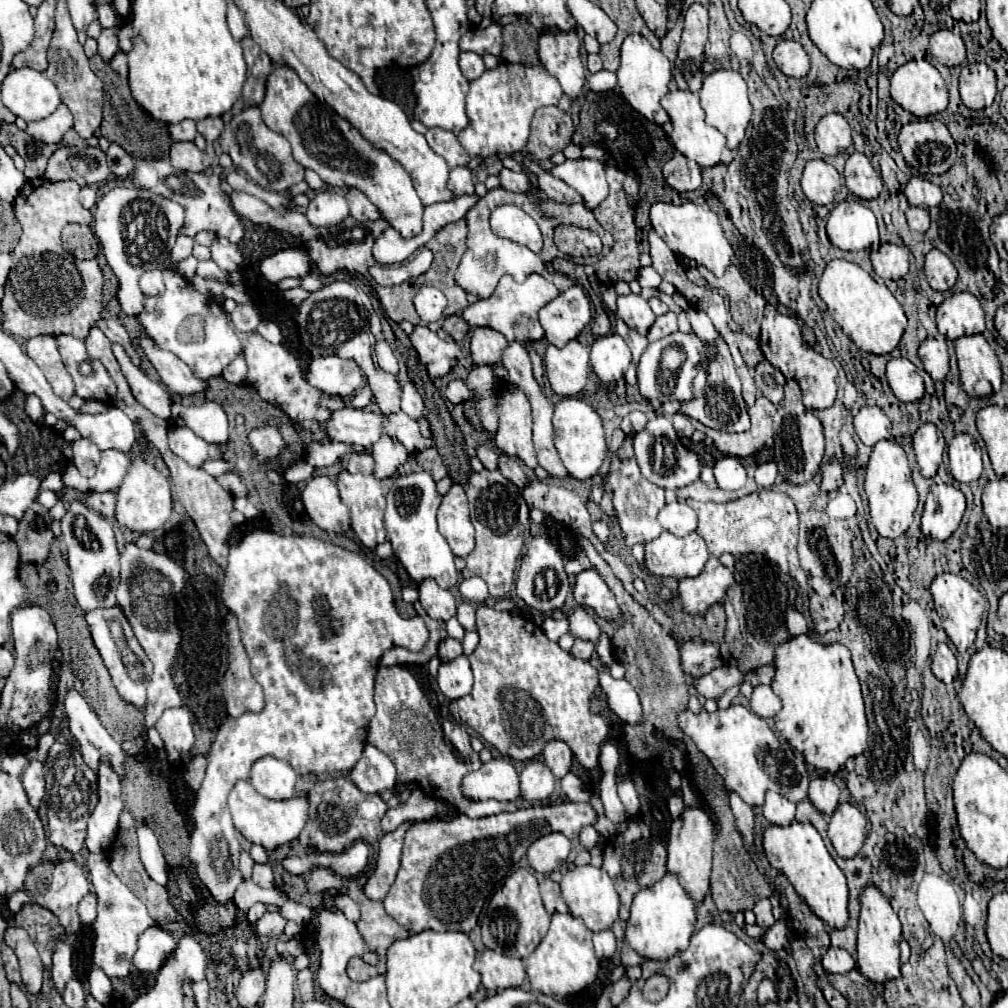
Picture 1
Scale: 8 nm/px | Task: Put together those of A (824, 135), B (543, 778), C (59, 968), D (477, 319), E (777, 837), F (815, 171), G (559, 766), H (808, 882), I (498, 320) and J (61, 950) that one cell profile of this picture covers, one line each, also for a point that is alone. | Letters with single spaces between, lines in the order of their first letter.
A
B
C J
D I
E H
F
G

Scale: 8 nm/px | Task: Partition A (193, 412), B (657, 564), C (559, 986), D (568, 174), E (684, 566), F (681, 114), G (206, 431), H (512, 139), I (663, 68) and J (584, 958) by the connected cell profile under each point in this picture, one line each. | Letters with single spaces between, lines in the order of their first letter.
A G
B E
C J
D
F
H
I

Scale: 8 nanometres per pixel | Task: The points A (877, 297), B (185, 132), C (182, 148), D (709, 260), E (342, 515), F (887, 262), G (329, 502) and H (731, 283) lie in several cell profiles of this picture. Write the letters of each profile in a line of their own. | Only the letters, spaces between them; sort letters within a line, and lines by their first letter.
A
B
C
D
E G
F
H

